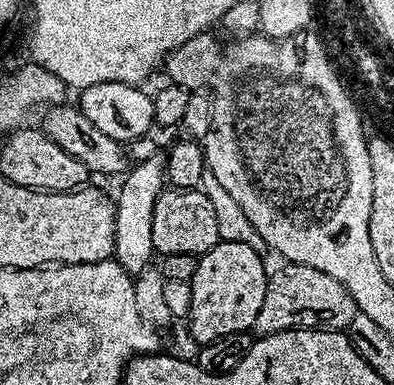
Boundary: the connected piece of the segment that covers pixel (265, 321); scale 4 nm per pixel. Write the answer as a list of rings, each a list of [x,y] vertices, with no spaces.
[[[283,264],[280,270],[272,269],[267,279],[265,300],[253,327],[256,335],[279,334],[282,330],[337,330],[350,327],[357,307],[353,296],[341,280],[335,280],[317,268],[298,264]]]

